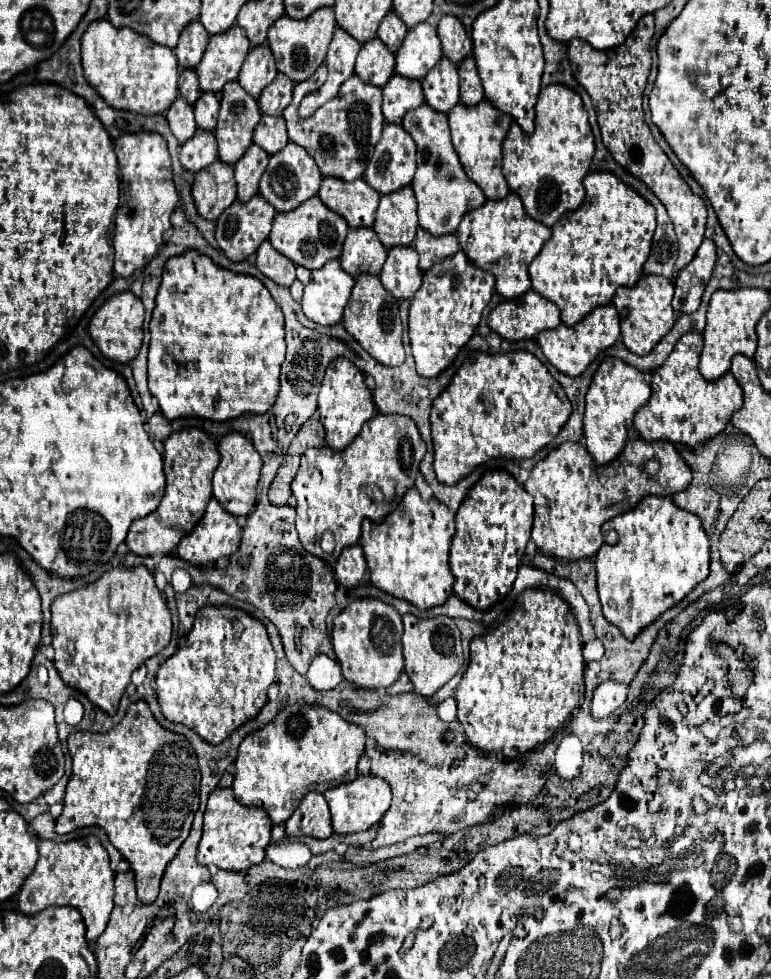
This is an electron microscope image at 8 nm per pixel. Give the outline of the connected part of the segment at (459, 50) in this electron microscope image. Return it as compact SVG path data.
M442 14L436 30L438 30L440 42L442 42L442 52L448 60L458 64L466 56L472 54L472 40L456 16Z

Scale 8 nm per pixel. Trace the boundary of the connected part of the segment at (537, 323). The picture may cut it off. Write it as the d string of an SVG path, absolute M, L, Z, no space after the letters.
M534 290L500 302L488 314L488 326L506 340L534 338L538 332L560 326L560 310Z

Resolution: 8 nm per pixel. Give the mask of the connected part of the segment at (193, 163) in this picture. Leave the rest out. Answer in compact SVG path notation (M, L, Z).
M198 128L196 134L182 144L180 150L180 164L190 170L198 172L212 164L218 158L218 148L216 148L216 138L212 132Z

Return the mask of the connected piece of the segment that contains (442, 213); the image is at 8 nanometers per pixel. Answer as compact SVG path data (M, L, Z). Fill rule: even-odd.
M422 104L420 108L414 108L404 116L402 126L414 138L418 148L418 168L410 184L418 200L418 222L434 236L450 234L458 228L462 214L482 206L486 202L486 196L478 188L478 184L468 180L468 174L464 172L460 158L452 148L446 114L436 112L428 104Z

